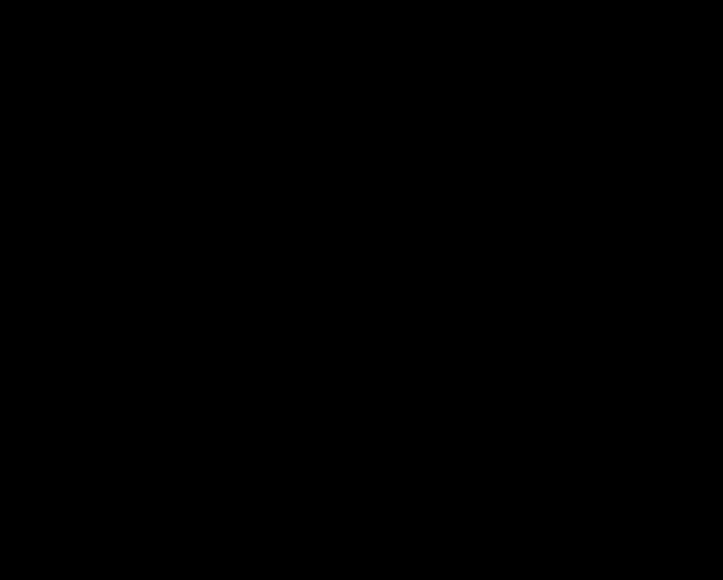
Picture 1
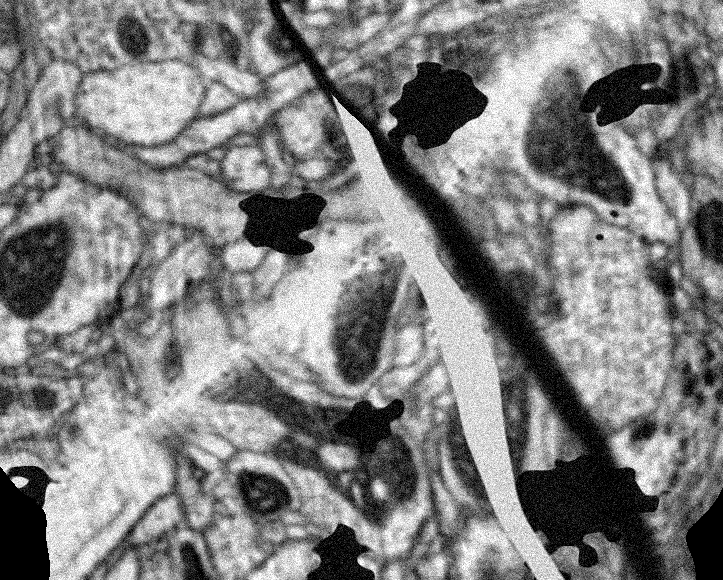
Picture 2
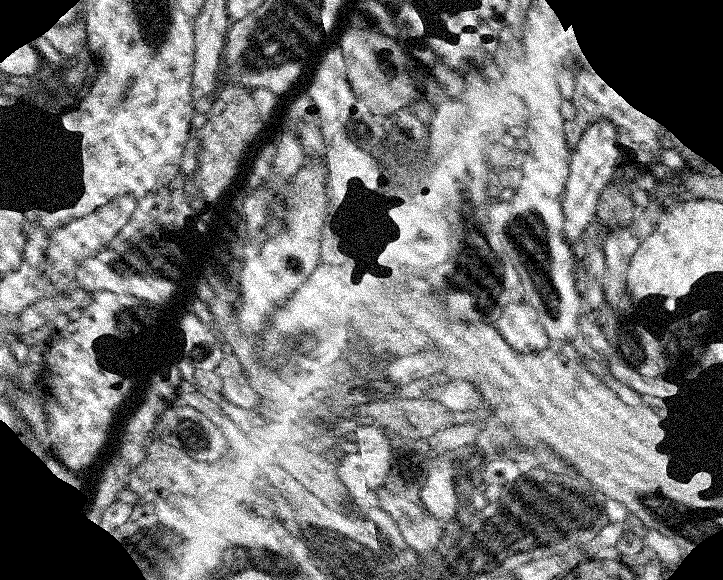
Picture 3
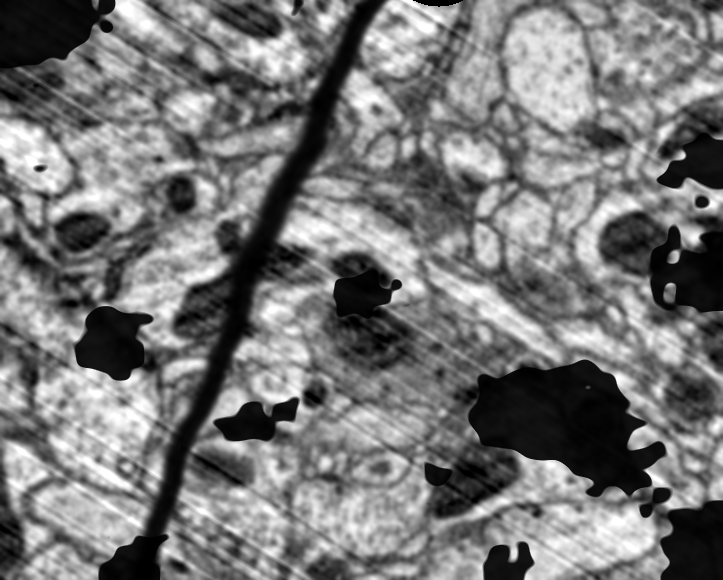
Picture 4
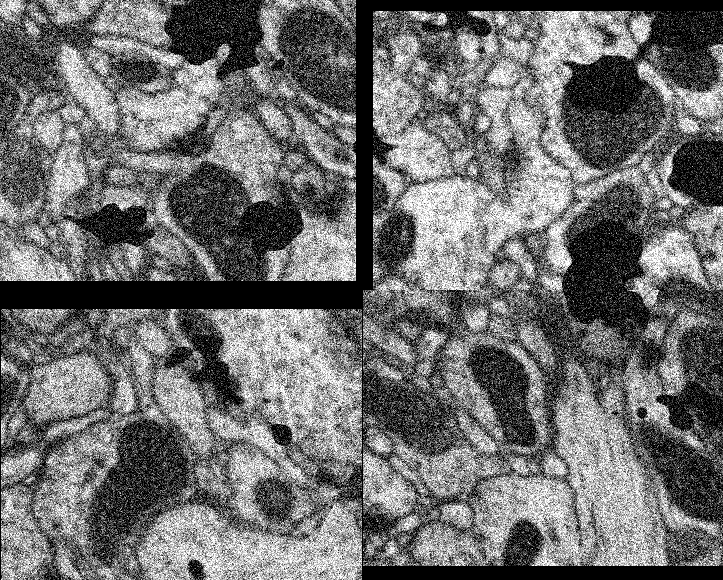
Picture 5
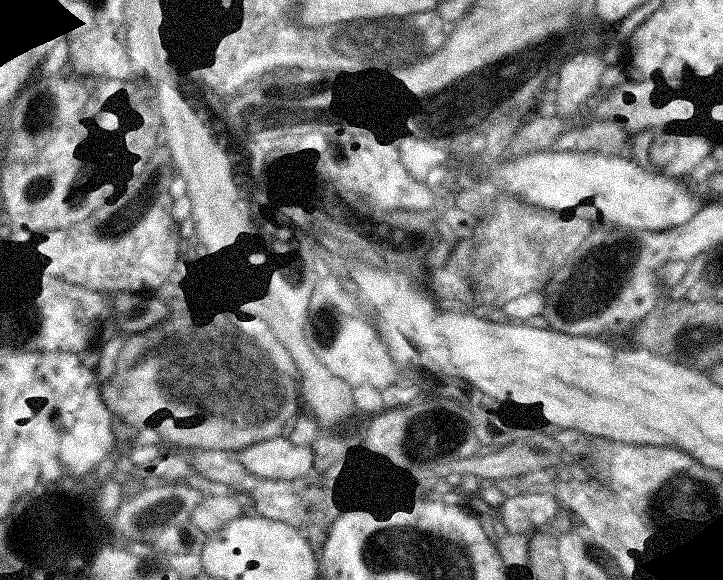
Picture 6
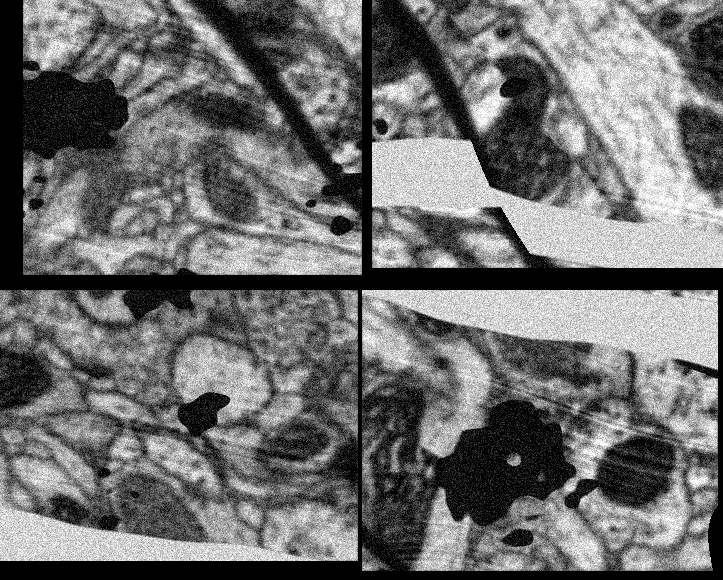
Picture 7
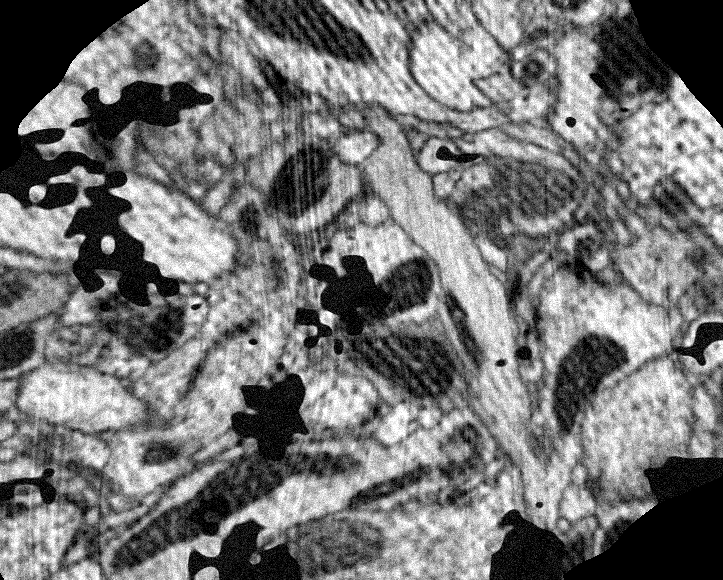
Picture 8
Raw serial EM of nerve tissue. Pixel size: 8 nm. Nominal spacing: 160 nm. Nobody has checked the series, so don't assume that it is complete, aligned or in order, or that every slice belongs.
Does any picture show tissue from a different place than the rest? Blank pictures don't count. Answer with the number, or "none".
5

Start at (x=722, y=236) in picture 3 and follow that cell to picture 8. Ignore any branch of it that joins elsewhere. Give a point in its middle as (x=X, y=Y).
(x=456, y=78)

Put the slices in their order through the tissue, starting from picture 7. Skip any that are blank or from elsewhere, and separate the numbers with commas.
7, 6, 8, 2, 4, 3

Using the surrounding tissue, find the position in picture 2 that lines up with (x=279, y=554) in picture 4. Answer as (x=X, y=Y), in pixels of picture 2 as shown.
(x=639, y=354)

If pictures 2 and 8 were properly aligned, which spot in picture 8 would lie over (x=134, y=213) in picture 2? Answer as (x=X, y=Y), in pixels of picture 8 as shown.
(x=353, y=83)

